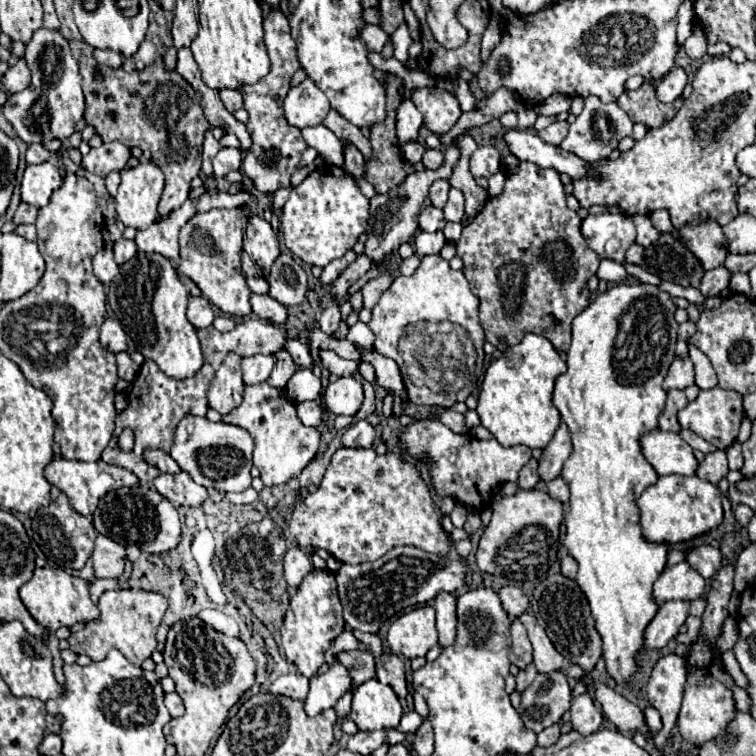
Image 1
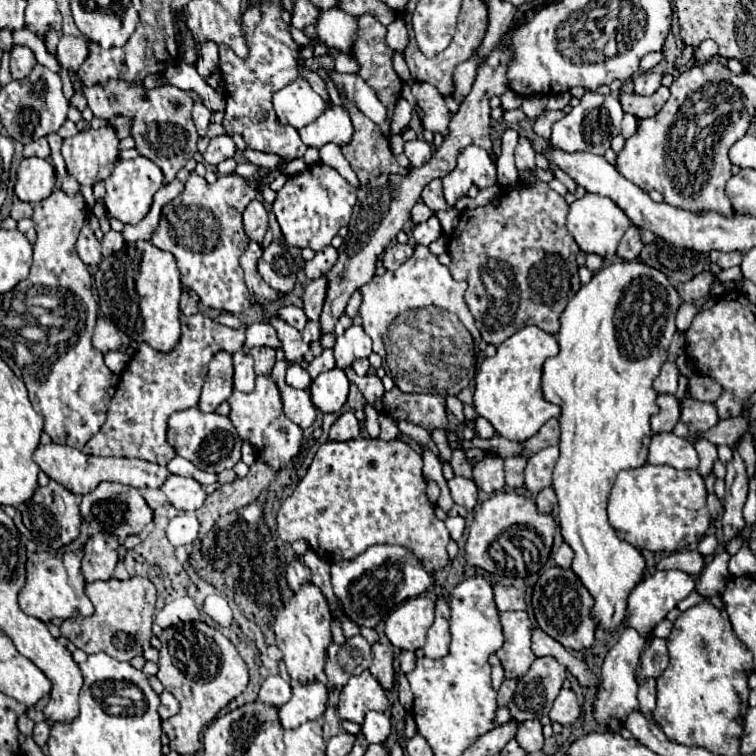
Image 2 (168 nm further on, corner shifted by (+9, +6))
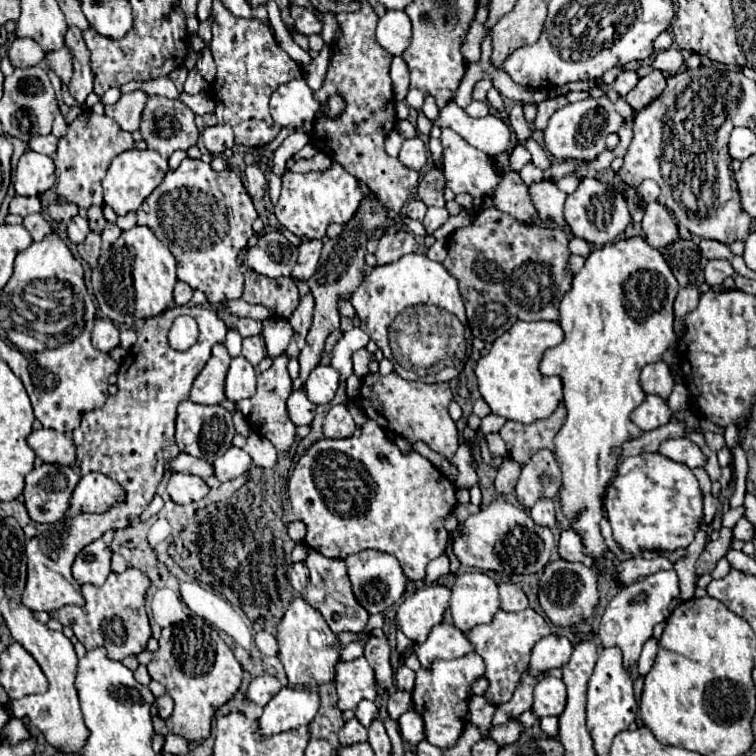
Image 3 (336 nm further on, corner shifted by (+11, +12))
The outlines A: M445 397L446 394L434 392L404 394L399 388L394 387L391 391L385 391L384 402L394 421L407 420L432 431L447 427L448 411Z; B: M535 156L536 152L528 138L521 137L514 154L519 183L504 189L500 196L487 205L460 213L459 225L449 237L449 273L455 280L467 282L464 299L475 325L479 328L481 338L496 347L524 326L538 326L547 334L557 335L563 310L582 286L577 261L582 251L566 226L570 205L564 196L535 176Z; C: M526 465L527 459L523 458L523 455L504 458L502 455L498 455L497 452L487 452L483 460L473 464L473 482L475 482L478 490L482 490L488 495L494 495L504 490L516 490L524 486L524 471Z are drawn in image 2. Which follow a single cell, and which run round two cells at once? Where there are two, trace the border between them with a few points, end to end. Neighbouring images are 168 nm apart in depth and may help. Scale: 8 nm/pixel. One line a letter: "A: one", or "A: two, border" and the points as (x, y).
A: one
B: one
C: two, border (504, 458), (503, 473), (507, 489)

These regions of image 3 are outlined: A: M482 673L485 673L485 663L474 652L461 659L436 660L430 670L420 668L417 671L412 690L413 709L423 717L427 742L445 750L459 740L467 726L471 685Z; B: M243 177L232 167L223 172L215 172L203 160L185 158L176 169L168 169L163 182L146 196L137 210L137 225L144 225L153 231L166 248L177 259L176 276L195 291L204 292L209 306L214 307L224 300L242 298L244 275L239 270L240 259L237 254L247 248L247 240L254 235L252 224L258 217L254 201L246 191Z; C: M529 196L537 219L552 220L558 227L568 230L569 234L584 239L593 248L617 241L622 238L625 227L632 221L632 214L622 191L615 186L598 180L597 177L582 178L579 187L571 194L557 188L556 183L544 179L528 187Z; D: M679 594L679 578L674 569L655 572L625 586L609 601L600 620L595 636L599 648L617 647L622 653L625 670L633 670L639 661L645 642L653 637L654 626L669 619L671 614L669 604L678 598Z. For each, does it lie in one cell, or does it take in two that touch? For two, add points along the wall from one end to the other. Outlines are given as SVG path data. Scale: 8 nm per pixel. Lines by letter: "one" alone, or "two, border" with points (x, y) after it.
A: one
B: one
C: two, border (568, 195), (563, 205), (563, 217), (568, 229)
D: one

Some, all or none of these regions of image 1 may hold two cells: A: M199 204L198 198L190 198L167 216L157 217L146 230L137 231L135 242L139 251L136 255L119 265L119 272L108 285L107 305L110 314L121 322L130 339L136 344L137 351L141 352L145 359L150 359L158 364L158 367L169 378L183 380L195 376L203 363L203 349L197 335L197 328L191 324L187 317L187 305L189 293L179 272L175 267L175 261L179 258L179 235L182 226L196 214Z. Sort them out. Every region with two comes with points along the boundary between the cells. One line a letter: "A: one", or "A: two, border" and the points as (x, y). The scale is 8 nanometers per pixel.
A: two, border (139, 251), (161, 253), (173, 262)

